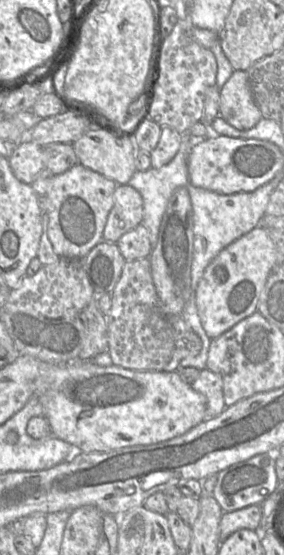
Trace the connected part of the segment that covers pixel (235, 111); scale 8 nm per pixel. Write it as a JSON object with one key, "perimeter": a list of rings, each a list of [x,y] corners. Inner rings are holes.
{"perimeter":[[[234,70],[220,89],[219,116],[238,130],[248,130],[263,118],[253,98],[247,71]]]}

